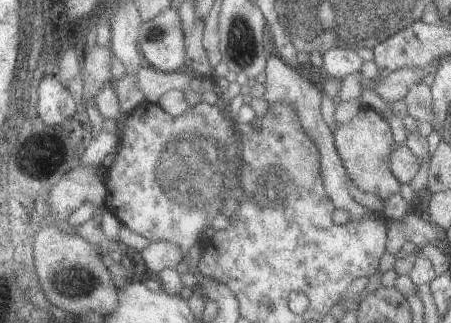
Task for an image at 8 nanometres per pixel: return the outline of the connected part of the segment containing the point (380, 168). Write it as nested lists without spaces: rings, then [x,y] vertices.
[[[363,107],[348,122],[337,124],[333,128],[333,143],[347,178],[359,191],[373,192],[382,200],[398,193],[401,185],[388,168],[388,155],[396,145],[392,138],[392,130],[388,127],[386,115],[378,115],[369,107]]]

